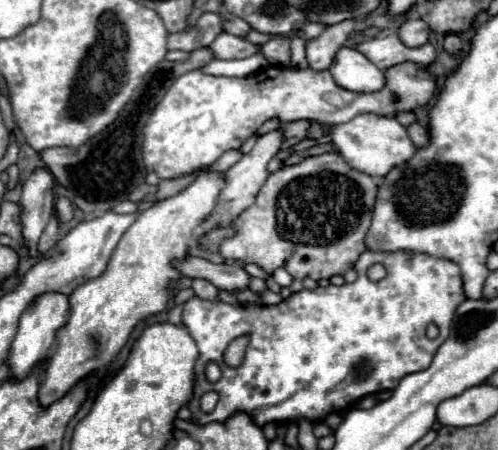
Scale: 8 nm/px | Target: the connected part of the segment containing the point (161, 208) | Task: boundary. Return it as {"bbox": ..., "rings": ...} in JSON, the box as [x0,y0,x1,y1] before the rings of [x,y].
{"bbox":[38,172,222,408],"rings":[[[198,172],[198,178],[186,190],[182,190],[180,194],[176,194],[172,198],[160,200],[152,208],[144,210],[138,216],[138,220],[126,230],[122,240],[118,242],[106,270],[100,276],[96,276],[96,278],[84,282],[82,286],[78,286],[68,296],[68,304],[70,304],[68,322],[62,328],[58,328],[54,352],[52,352],[48,364],[46,364],[46,370],[44,370],[42,378],[40,378],[38,402],[40,402],[42,408],[48,408],[50,404],[62,400],[78,382],[86,380],[90,374],[94,374],[100,368],[108,366],[112,362],[112,358],[128,342],[130,332],[134,330],[134,326],[140,320],[144,320],[152,314],[158,314],[166,308],[168,300],[174,296],[176,282],[180,278],[180,272],[172,266],[172,262],[186,256],[190,238],[194,236],[198,224],[212,212],[220,190],[222,190],[222,172]]]}

